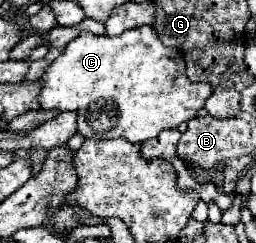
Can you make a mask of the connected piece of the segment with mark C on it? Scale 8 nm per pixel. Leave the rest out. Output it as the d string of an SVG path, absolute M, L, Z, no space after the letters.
M148 24L126 30L120 36L96 36L86 30L80 32L80 36L66 46L64 54L48 66L40 80L44 82L38 96L40 106L44 110L76 110L78 132L86 138L126 138L128 142L140 144L156 138L166 128L178 128L182 122L196 118L198 110L204 108L212 94L210 84L190 82L182 50L164 46L158 32Z

